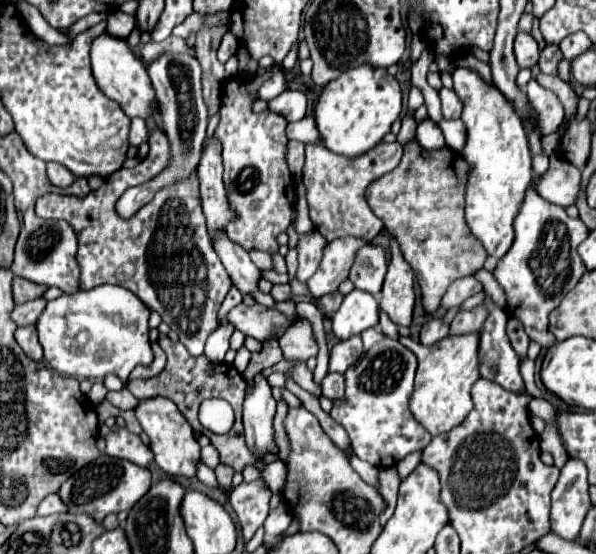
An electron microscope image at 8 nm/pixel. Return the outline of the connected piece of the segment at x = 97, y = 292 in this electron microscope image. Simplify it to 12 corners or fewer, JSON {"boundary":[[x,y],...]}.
{"boundary":[[120,285],[64,293],[36,325],[68,377],[154,359],[150,309]]}

